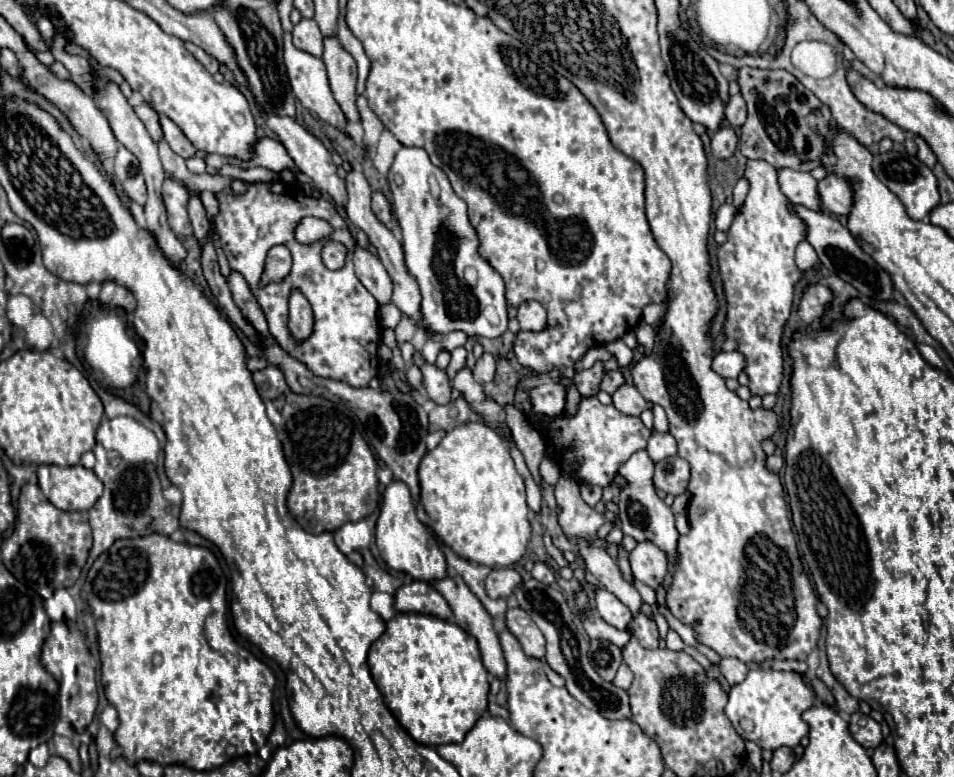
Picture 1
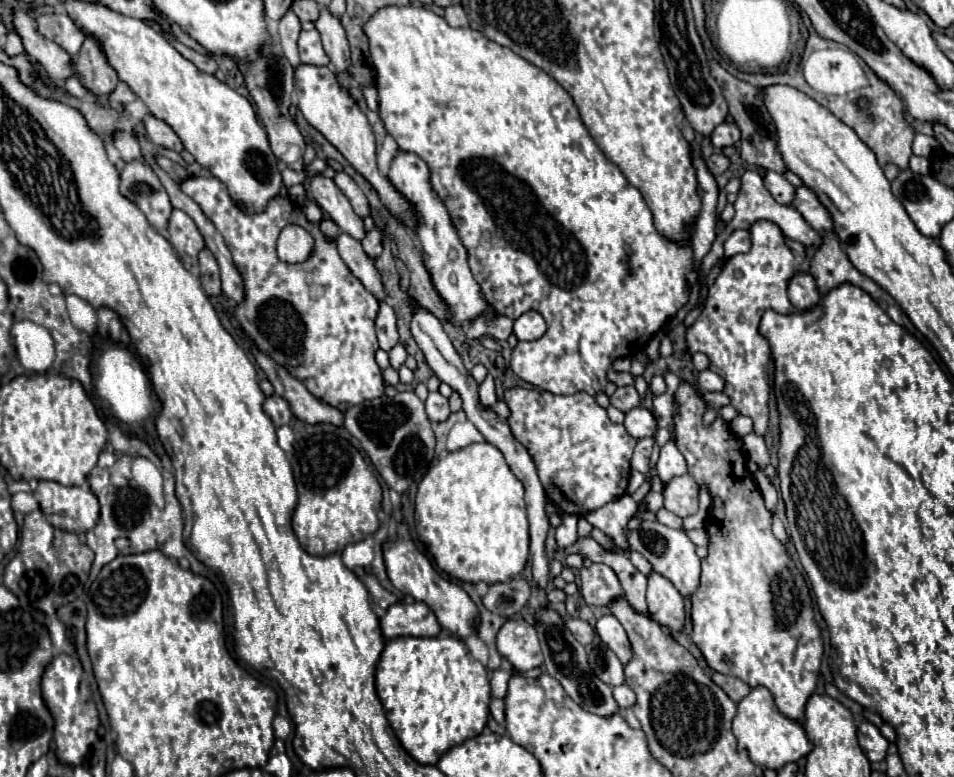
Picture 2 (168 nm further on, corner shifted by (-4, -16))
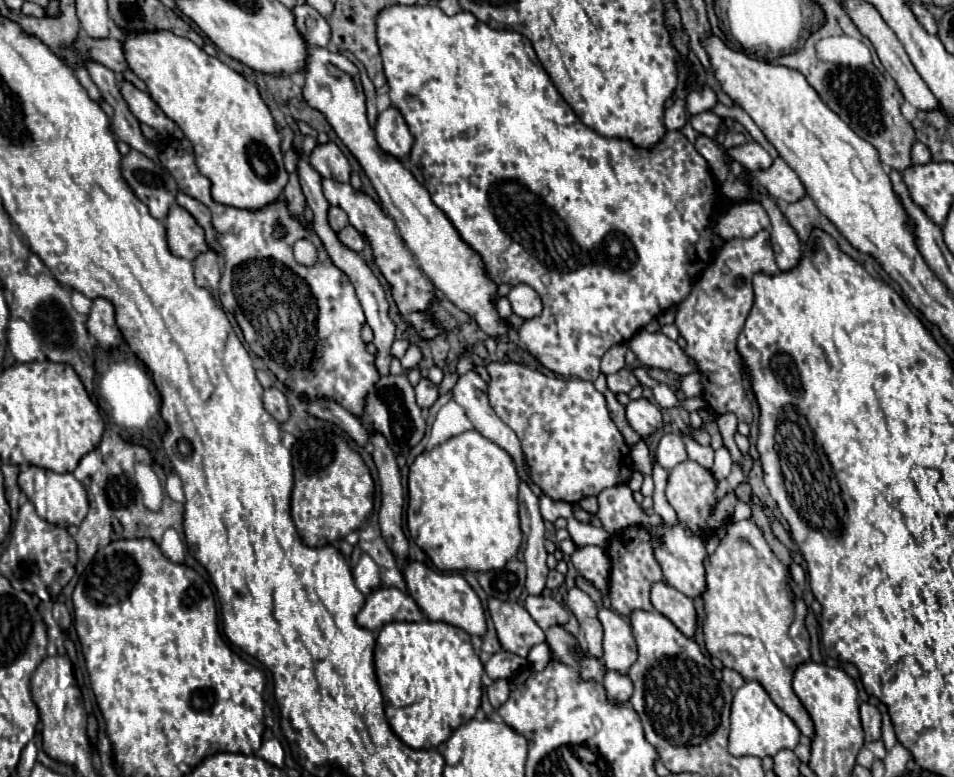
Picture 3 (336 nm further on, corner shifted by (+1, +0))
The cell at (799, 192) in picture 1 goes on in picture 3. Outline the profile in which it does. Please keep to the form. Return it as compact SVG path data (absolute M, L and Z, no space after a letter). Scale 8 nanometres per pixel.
M746 142L742 146L728 148L728 154L738 160L744 168L754 170L754 168L768 168L772 164L770 154L758 144L758 142Z

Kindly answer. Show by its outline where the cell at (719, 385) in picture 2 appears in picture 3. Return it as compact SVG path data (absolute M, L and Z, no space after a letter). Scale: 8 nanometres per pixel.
M640 330L634 334L634 342L626 342L634 356L648 368L670 370L676 374L690 374L696 372L696 364L684 354L684 350L662 332L646 332Z

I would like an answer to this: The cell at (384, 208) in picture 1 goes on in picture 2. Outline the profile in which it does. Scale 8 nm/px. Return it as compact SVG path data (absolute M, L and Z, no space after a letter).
M375 226L371 232L367 232L367 236L361 240L361 244L363 244L363 250L371 258L377 258L383 252L383 230Z

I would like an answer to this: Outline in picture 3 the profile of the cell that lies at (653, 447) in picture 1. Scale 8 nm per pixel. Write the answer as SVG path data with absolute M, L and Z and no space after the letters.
M664 434L656 448L656 462L664 470L672 470L676 464L684 462L686 458L688 458L688 454L686 454L686 446L684 446L682 438L676 434Z

